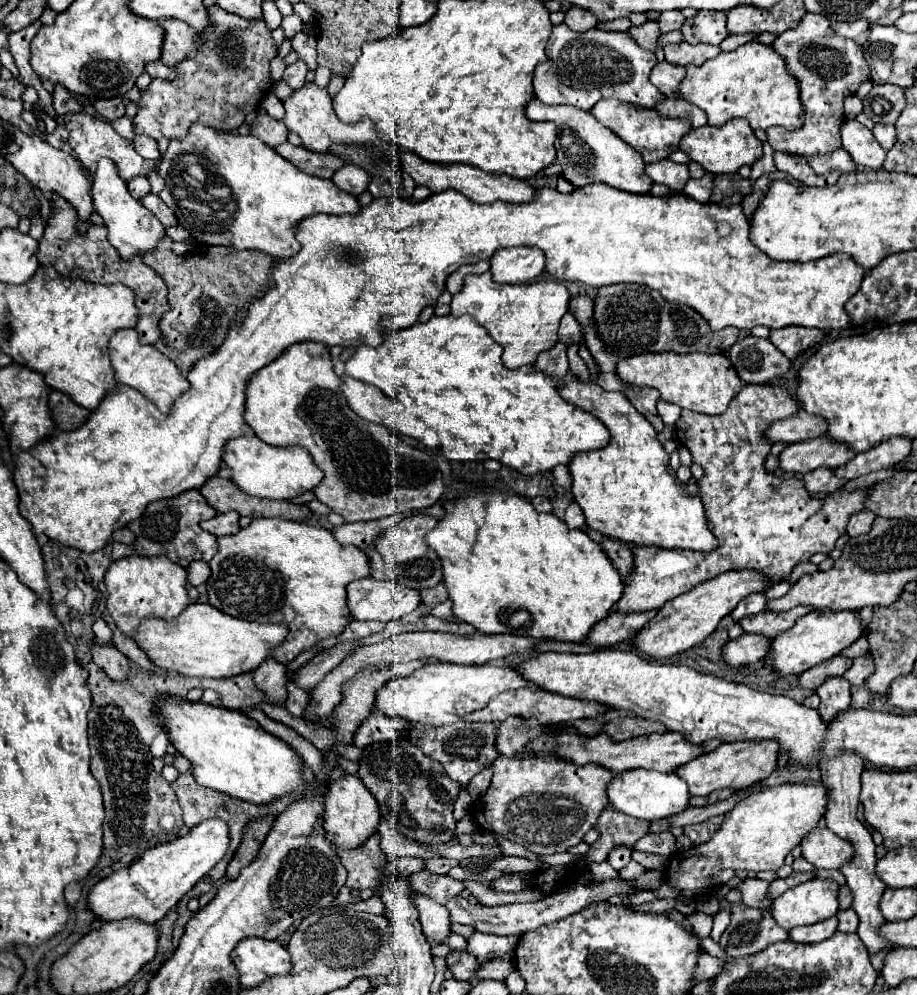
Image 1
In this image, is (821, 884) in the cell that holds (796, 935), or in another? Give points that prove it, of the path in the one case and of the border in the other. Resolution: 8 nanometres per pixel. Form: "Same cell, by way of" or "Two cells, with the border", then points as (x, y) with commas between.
Two cells, with the border (790, 931), (793, 928), (798, 928), (799, 926), (817, 924), (817, 922), (823, 922), (823, 920), (828, 920), (829, 918), (836, 916)

